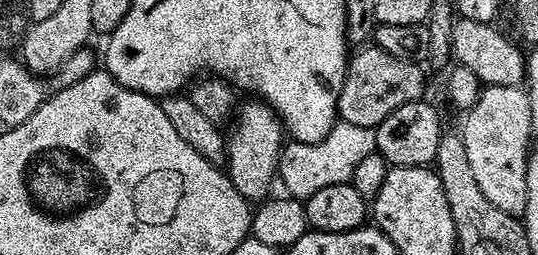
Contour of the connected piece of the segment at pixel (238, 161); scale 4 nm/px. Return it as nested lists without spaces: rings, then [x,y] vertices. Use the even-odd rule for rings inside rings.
[[[247,102],[244,106],[242,103],[238,107],[230,127],[231,134],[229,130],[225,138],[225,173],[233,188],[252,204],[264,201],[272,193],[271,185],[275,186],[277,182],[279,154],[285,145],[285,131],[279,117],[266,105],[255,102]]]

